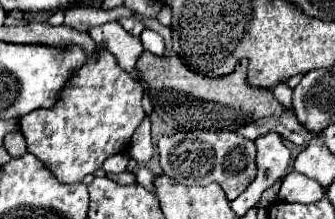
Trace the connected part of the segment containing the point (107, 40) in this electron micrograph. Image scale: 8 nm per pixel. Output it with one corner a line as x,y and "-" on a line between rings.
118,22
94,26
90,28
90,36
96,40
98,46
102,46
104,50
110,50
118,58
118,64
122,66
122,70
128,70
128,74
132,74
132,78
140,82
138,70
136,70
136,62
144,52
140,38
130,36

